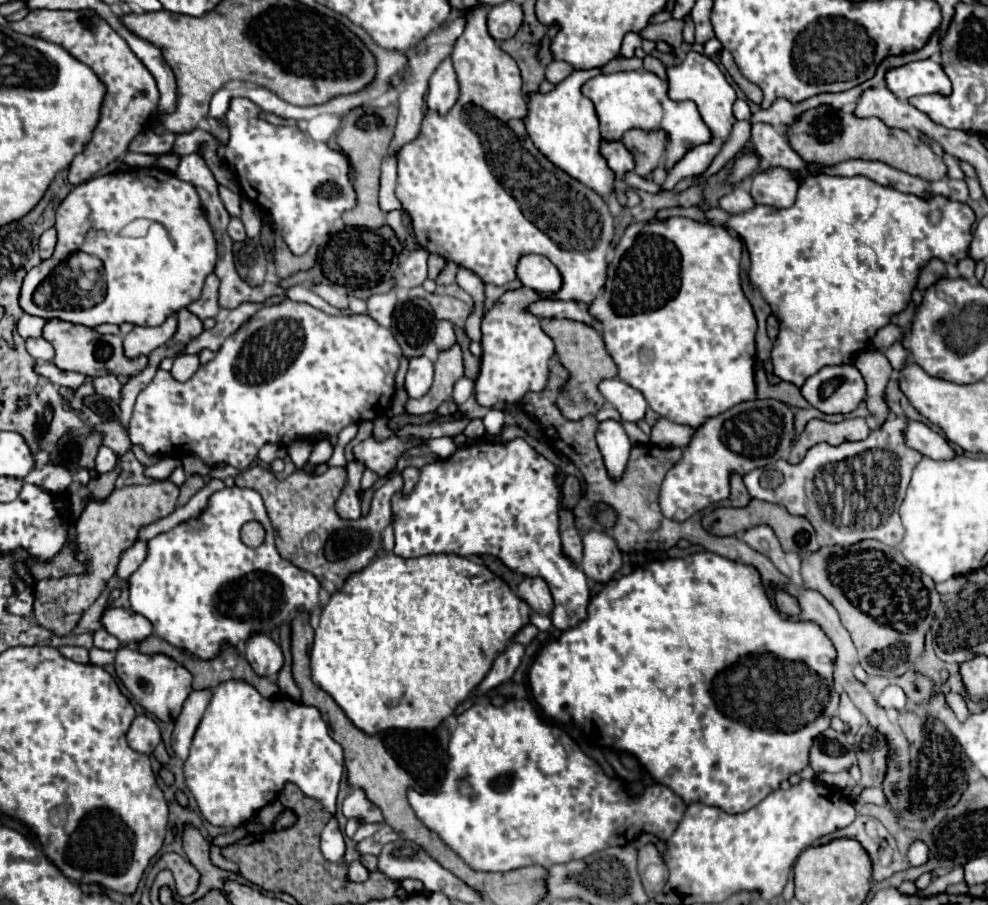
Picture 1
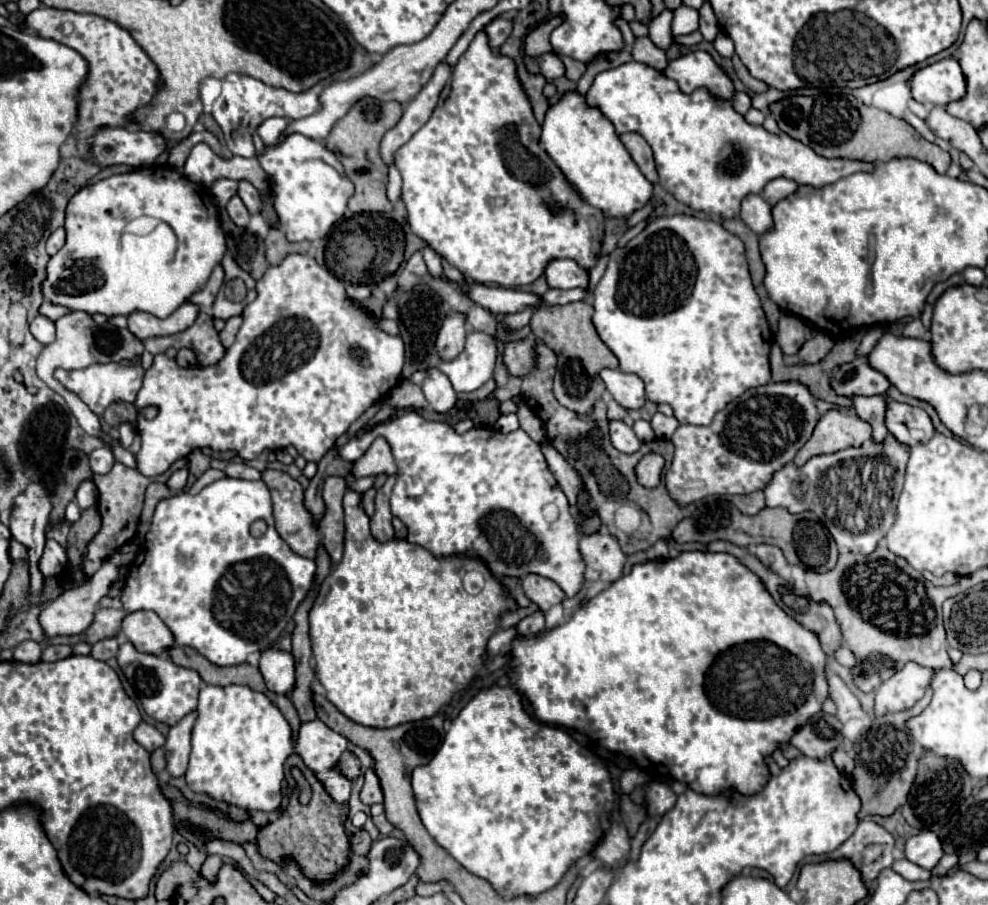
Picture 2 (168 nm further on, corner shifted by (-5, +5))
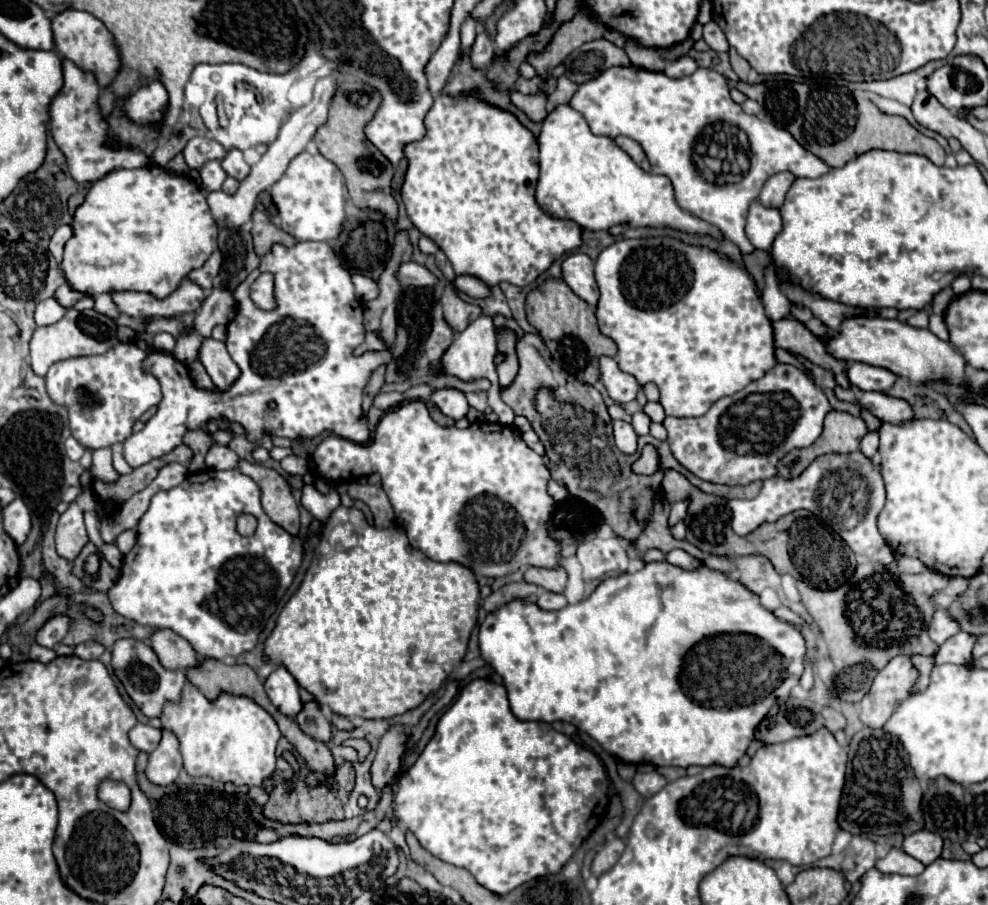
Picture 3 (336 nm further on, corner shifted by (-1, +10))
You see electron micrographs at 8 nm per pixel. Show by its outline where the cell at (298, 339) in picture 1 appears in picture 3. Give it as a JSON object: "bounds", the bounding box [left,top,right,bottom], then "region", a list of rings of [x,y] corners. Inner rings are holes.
{"bounds":[124,242,392,468],"region":[[[298,242],[292,248],[274,244],[270,252],[260,258],[260,266],[256,268],[256,272],[252,272],[236,288],[234,300],[238,310],[234,320],[228,324],[226,348],[232,360],[242,370],[242,376],[224,394],[200,390],[192,384],[186,366],[180,364],[174,356],[164,352],[150,352],[150,356],[144,362],[144,368],[156,376],[156,380],[162,386],[164,398],[158,404],[158,412],[146,422],[146,426],[140,432],[134,432],[132,436],[128,436],[128,440],[124,440],[124,460],[132,468],[138,468],[154,458],[160,458],[182,442],[182,436],[186,430],[202,428],[204,422],[216,420],[218,416],[226,416],[232,422],[240,422],[250,440],[260,440],[260,436],[264,434],[286,436],[294,440],[294,438],[314,438],[314,436],[320,436],[322,432],[332,432],[346,440],[368,444],[372,432],[362,412],[362,390],[372,370],[378,368],[382,362],[390,362],[392,352],[390,350],[366,352],[364,356],[352,354],[365,335],[364,307],[361,302],[358,302],[354,284],[350,284],[350,271],[344,266],[344,260],[340,260],[340,254],[328,242]],[[262,272],[270,272],[276,276],[276,296],[278,296],[276,312],[258,310],[250,300],[250,294],[248,294],[250,284]],[[268,402],[276,402],[276,408],[272,410]],[[242,406],[248,406],[248,408],[242,408]]]}

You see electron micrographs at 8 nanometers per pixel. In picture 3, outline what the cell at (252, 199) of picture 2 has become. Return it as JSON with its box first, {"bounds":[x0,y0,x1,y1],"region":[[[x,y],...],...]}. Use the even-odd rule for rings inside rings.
{"bounds":[222,148,250,180],"region":[[[232,148],[232,150],[226,152],[226,156],[222,158],[222,168],[224,168],[224,172],[228,176],[232,176],[236,180],[244,180],[248,176],[248,172],[250,172],[250,166],[246,164],[244,154],[238,148]]]}

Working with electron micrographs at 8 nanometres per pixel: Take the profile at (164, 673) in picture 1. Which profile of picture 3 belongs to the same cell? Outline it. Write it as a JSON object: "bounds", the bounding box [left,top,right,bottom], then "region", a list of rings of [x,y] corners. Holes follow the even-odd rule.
{"bounds":[112,638,186,718],"region":[[[124,638],[118,640],[112,648],[112,668],[116,678],[124,684],[128,696],[132,698],[132,702],[142,710],[144,716],[152,718],[152,716],[160,716],[162,706],[166,700],[178,700],[182,686],[186,684],[186,676],[182,670],[166,670],[156,652],[142,640],[134,640],[134,638]]]}

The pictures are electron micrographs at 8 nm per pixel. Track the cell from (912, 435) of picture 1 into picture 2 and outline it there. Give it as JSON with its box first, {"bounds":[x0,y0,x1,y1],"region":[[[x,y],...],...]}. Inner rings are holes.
{"bounds":[886,401,936,445],"region":[[[890,401],[886,411],[886,427],[888,431],[904,445],[924,445],[928,443],[936,429],[924,409]]]}

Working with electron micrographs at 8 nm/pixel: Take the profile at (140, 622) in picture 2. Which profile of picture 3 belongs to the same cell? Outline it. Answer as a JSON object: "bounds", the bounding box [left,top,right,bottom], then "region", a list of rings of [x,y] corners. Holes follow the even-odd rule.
{"bounds":[150,630,200,670],"region":[[[156,630],[150,638],[150,646],[160,658],[162,666],[168,670],[186,670],[200,666],[194,648],[172,630]]]}

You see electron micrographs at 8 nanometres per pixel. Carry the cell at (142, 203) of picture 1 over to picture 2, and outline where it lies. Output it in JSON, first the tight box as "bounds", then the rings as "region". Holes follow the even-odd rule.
{"bounds":[40,165,226,319],"region":[[[170,165],[144,167],[82,187],[68,203],[64,227],[68,231],[66,243],[54,257],[50,257],[40,291],[50,303],[64,305],[70,311],[84,311],[88,315],[102,313],[106,317],[128,317],[136,311],[144,311],[164,319],[188,301],[192,293],[204,289],[212,269],[222,261],[226,251],[216,203],[212,205],[208,189],[188,181],[178,169],[170,169]],[[140,215],[150,215],[168,223],[178,237],[176,255],[166,269],[132,267],[120,259],[122,229],[128,219]],[[78,259],[92,261],[104,273],[104,285],[92,293],[60,293],[58,283],[72,277],[72,267]]]}

